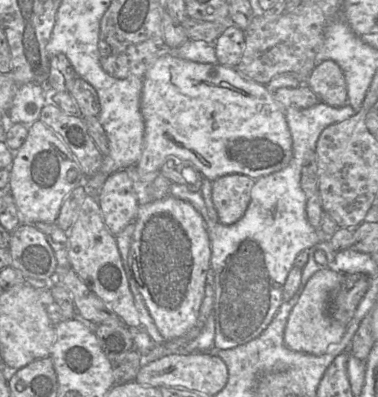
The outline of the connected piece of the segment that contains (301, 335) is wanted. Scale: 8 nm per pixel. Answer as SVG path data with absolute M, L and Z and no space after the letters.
M326 268L313 274L292 308L284 330L284 344L291 350L322 355L339 343L347 326L332 318L328 305L342 282L343 273Z

